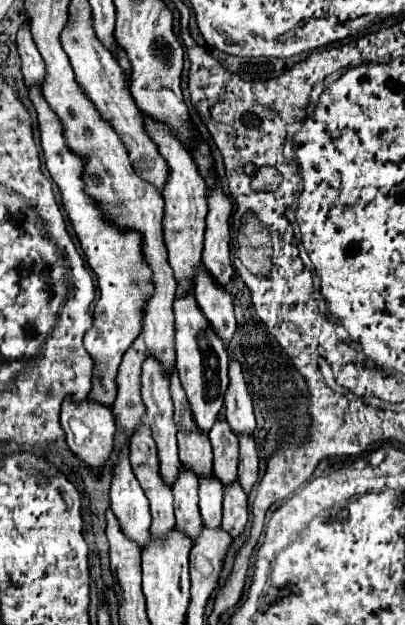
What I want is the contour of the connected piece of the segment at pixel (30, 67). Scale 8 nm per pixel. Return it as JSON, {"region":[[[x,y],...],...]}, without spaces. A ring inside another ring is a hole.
{"region":[[[21,26],[17,32],[17,48],[19,48],[19,56],[23,60],[23,78],[25,78],[25,86],[31,88],[35,86],[35,82],[39,82],[39,86],[43,86],[43,78],[45,78],[45,66],[43,66],[43,58],[31,38],[29,26]]]}

